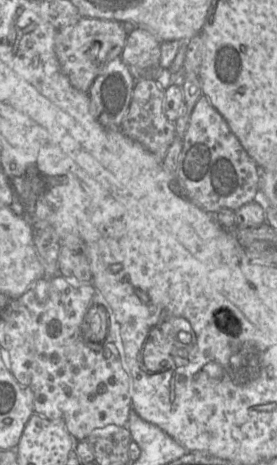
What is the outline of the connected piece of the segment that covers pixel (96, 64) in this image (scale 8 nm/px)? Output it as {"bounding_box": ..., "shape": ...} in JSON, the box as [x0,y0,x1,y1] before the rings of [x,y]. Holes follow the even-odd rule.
{"bounding_box":[54,17,127,93],"shape":[[[90,17],[80,18],[77,23],[60,29],[56,33],[54,49],[61,70],[76,89],[88,93],[93,81],[106,64],[121,56],[127,36],[121,22]],[[94,43],[100,44],[97,58],[90,55],[90,48]]]}

